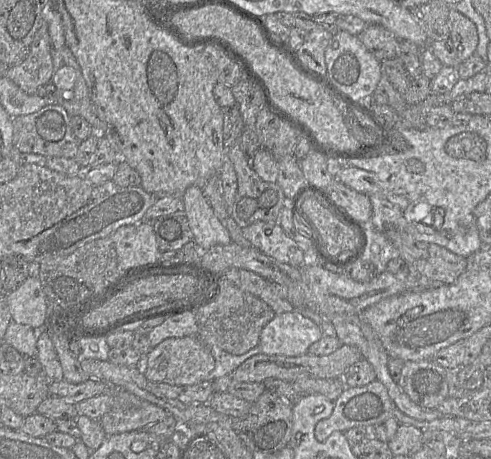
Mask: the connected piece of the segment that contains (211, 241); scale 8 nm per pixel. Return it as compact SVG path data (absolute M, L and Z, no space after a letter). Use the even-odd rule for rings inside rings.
M192 185L182 195L184 215L195 241L204 250L231 243L229 232L215 216L200 187Z

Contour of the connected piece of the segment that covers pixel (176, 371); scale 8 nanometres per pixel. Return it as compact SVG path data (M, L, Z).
M198 336L167 338L141 357L140 364L146 379L150 382L163 382L176 386L196 385L208 379L215 368L215 359L210 348Z

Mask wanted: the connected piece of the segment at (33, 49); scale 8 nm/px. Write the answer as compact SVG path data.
M43 20L31 42L26 59L18 65L10 66L6 77L29 95L37 93L39 87L51 82L53 62L52 46L48 25Z

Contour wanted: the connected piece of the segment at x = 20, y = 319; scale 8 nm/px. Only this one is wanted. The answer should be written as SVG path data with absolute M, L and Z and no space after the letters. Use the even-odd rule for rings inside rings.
M29 276L16 290L8 293L6 302L15 322L33 328L46 324L48 299L38 277Z

